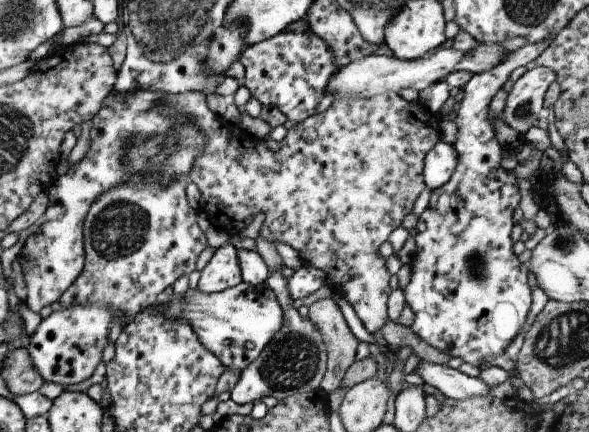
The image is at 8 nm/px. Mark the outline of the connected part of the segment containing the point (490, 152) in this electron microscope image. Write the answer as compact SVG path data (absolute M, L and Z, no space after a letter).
M546 39L545 41L541 41L540 43L528 43L527 45L518 48L515 51L508 52L506 54L506 57L497 65L493 66L493 68L488 68L487 70L484 70L483 72L474 74L471 77L471 80L462 88L463 90L463 99L459 104L459 109L457 110L457 117L454 119L455 124L457 125L458 132L456 134L457 140L455 140L455 143L453 146L455 147L455 150L457 151L458 154L458 159L457 159L457 164L455 167L455 170L453 171L453 174L451 175L451 178L442 186L439 188L436 188L435 190L432 190L431 196L430 196L430 202L428 207L420 214L419 219L418 219L418 224L417 224L417 230L418 233L414 237L415 242L416 242L416 251L414 253L414 257L412 258L412 262L410 263L410 268L412 269L412 274L411 274L411 280L408 284L408 286L405 288L404 295L406 296L406 308L412 310L415 313L415 320L413 322L413 325L411 328L413 329L413 332L416 332L426 343L432 344L432 347L438 348L441 350L441 352L446 352L447 354L450 354L453 357L459 357L462 358L464 362L469 362L475 366L479 366L481 360L483 358L487 358L487 356L499 356L501 355L504 350L509 346L511 340L517 336L517 333L521 328L523 328L523 324L525 324L525 320L527 320L527 314L529 314L529 309L531 308L531 289L529 289L529 284L527 283L527 274L529 274L528 266L526 263L521 264L519 262L519 258L517 255L513 253L513 240L511 239L511 228L514 225L513 220L511 219L513 216L513 211L515 208L517 208L520 205L521 202L521 195L519 192L519 182L521 180L517 179L517 176L515 175L515 172L508 171L506 169L503 169L501 167L501 154L503 153L504 147L497 142L497 137L495 137L495 129L493 128L493 125L490 123L490 120L488 119L488 110L490 109L490 102L493 100L493 97L503 88L503 84L507 82L507 79L510 78L511 73L519 67L525 67L529 62L533 62L547 47L548 44L551 42L551 39Z

